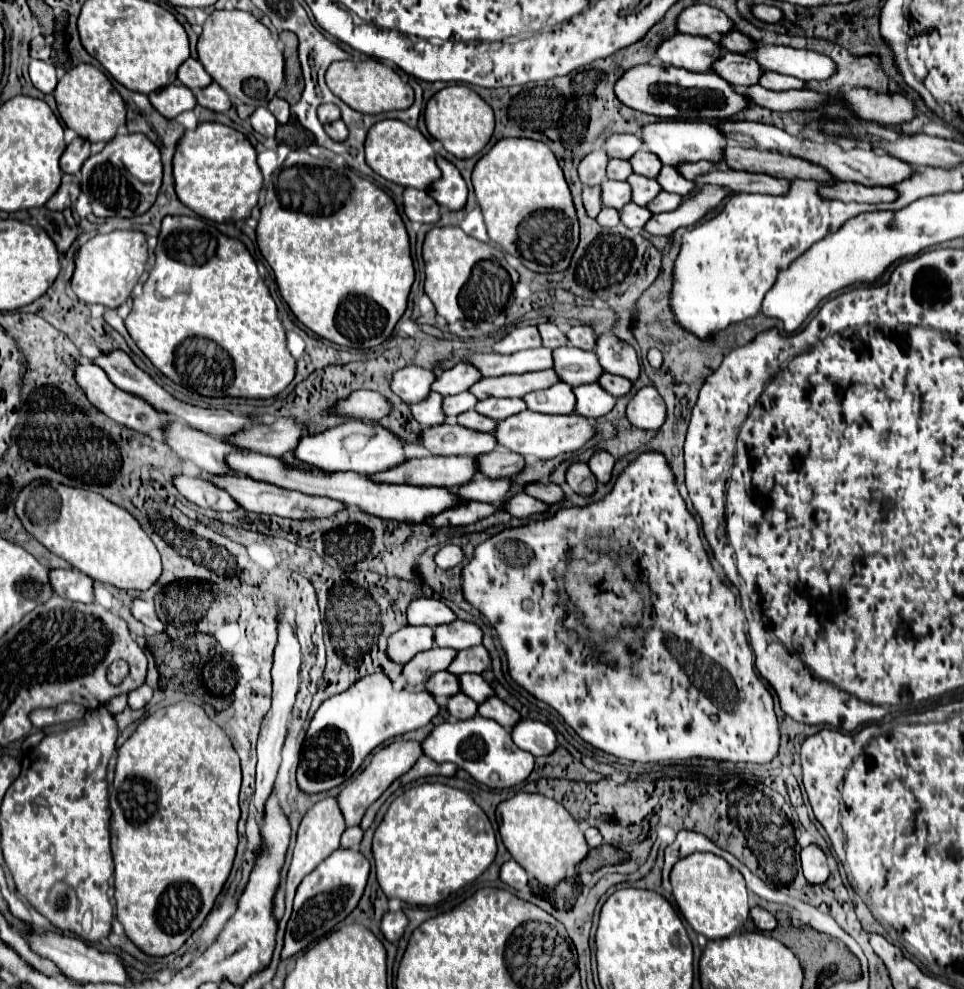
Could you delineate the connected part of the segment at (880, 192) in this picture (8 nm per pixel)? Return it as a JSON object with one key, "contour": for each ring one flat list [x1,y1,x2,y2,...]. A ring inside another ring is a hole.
{"contour":[[838,181,834,185,820,187,822,199,840,199,844,203,858,201,858,203,892,203,898,195,894,187,866,187,860,183,844,183]]}

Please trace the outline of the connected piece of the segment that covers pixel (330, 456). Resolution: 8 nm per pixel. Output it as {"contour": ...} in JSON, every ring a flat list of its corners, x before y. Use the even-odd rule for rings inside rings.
{"contour":[[346,421,322,433,302,435,300,443,294,449,294,455,298,461,320,467,324,471,356,471,366,475,376,475,408,461,408,457,404,455,404,443,396,433,382,425,360,421]]}

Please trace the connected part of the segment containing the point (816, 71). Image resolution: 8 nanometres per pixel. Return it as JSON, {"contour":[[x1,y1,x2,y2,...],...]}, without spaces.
{"contour":[[760,45,756,47,754,57,762,69,792,75,802,81,810,81,810,79,824,81,836,73,836,63,832,61,832,57,810,49]]}

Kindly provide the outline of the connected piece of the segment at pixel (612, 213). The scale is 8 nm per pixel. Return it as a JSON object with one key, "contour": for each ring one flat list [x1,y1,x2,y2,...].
{"contour":[[602,207,600,215,596,217,600,221,600,225,604,227,614,227,620,223,620,211,618,209,612,209,612,207]]}

